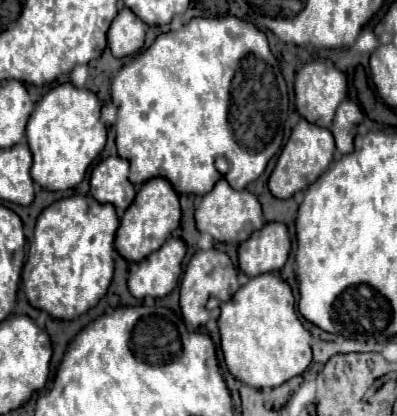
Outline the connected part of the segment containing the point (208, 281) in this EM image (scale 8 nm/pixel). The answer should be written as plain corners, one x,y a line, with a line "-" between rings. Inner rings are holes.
198,250
190,262
186,264
186,270
182,274
182,282
180,282
180,310
182,318
186,322
188,328
198,328
204,326
210,318
218,318
220,314
220,306
208,308
210,300
216,300
218,304
228,302
236,290
240,288
238,284
238,276
236,276
236,268
232,264
232,260
228,258
228,254
218,252
218,250

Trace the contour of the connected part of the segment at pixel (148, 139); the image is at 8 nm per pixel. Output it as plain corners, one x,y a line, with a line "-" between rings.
222,16
222,18
192,18
180,30
168,32
168,34
160,34
150,48
138,52
136,56
130,58
128,64
122,66
122,70
112,80
112,104
116,106
116,114
118,114
118,118
116,118
116,150
118,150
118,156
120,158
126,158
130,162
130,176
128,176
128,180
134,186
140,186
140,184
144,184
150,178
162,176
162,178
166,178
172,184
172,188
178,194
194,192
194,194
204,196
204,194
208,194
214,188
216,180
220,180
220,176
222,176
218,172
216,164
214,164
218,156
222,156
222,158
228,160
228,172
226,172
224,178
236,190
242,190
246,184
254,182
264,172
268,160
282,146
282,134
284,134
282,130
284,130
286,112
288,112
288,92
286,92
286,82
284,82
282,74
280,74
278,62
272,56
272,52
268,48
268,40
266,40
266,36
260,30
256,30
252,24
248,24
244,20
238,20
234,16

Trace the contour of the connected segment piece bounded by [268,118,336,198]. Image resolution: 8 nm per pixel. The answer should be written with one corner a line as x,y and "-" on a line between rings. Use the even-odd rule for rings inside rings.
302,118
294,126
288,144
282,148
282,152
276,160
276,168
268,178
268,190
272,192
272,196
292,198
294,192
308,188
308,184
312,184
330,166
334,150
336,150
336,146
334,146
334,140
332,140
332,132
328,128
320,128
316,124
308,124

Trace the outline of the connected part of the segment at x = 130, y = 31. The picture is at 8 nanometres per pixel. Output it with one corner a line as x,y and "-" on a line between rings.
122,8
108,28
108,48
116,58
136,54
144,46
146,24
128,8

